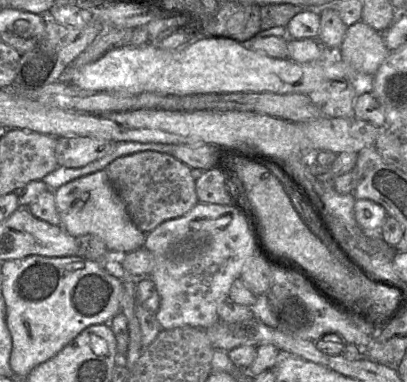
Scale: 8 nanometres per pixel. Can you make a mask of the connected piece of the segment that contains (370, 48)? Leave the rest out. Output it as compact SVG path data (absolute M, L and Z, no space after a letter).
M359 20L347 27L339 56L357 71L373 76L389 54L383 34Z

